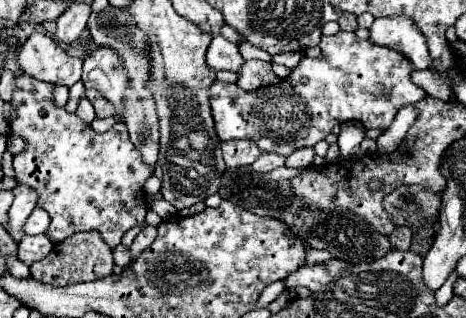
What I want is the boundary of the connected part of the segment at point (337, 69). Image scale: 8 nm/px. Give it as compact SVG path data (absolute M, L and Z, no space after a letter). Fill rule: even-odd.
M353 32L321 36L319 46L323 52L321 58L301 58L299 66L295 66L287 78L253 92L245 92L237 84L215 80L209 94L219 138L253 140L261 152L289 156L299 148L313 148L335 124L353 118L361 122L363 128L385 130L401 106L425 98L425 90L409 80L413 64L391 48L359 40Z

